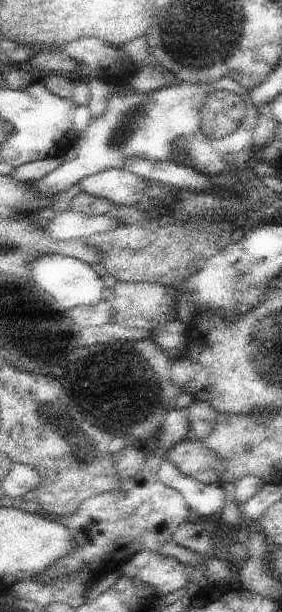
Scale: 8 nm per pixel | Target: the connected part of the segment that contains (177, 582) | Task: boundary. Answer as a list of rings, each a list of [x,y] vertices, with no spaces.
[[[147,550],[141,551],[141,553],[128,559],[122,570],[123,575],[127,577],[138,577],[141,581],[147,583],[147,585],[154,587],[160,595],[175,593],[175,591],[179,591],[179,589],[185,587],[189,582],[190,568],[180,563],[177,558],[163,555],[161,551],[155,553]]]

